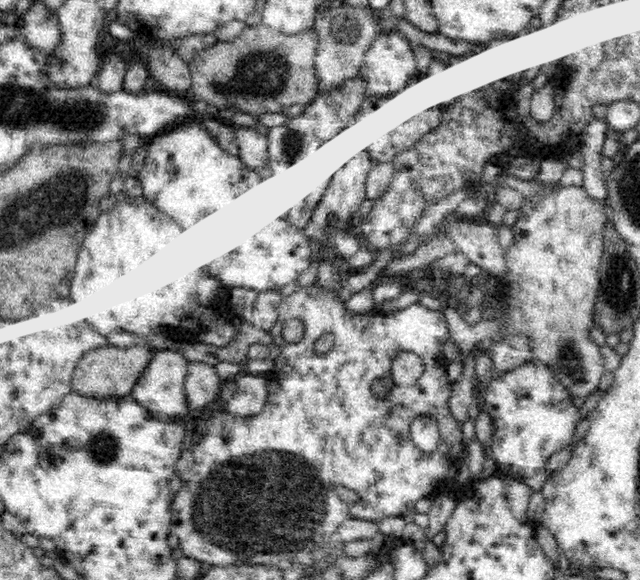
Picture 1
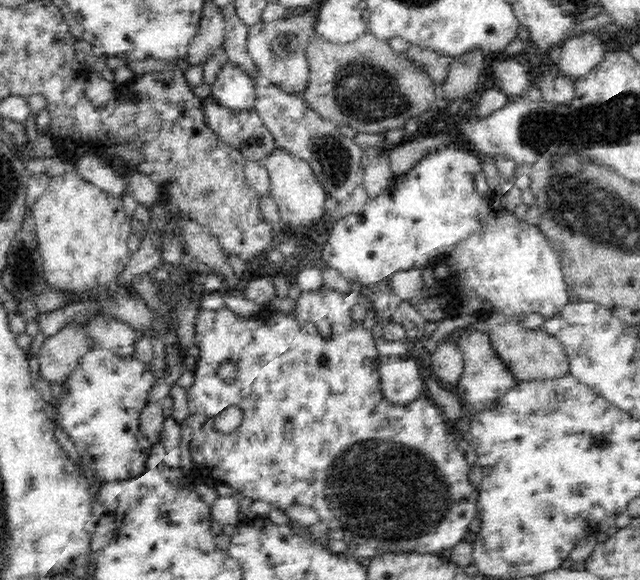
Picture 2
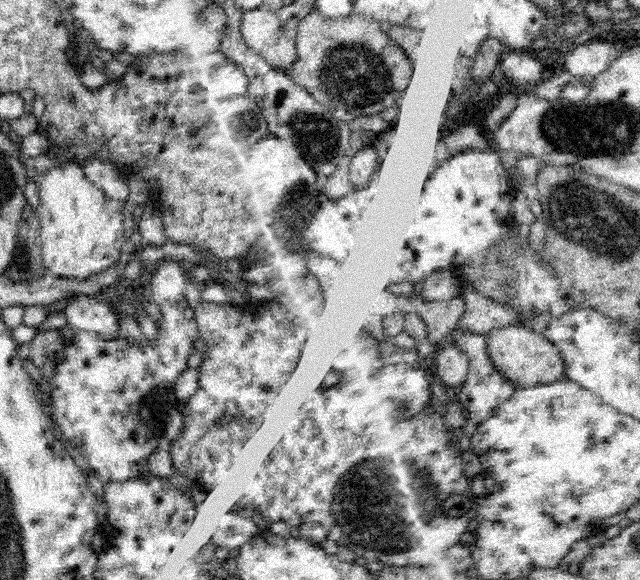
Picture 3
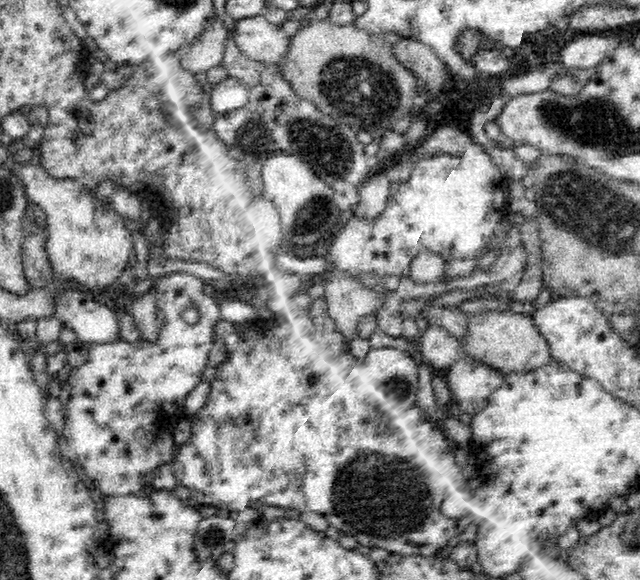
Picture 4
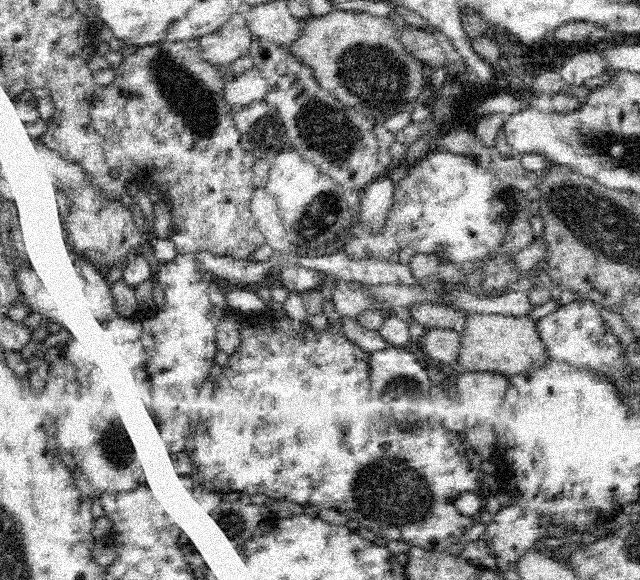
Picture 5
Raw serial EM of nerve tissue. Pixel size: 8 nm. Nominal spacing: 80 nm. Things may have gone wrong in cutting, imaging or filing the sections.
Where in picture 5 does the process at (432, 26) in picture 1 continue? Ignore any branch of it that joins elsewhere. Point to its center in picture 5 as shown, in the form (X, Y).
(232, 43)

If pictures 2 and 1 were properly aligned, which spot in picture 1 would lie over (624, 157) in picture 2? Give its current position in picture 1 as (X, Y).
(16, 151)

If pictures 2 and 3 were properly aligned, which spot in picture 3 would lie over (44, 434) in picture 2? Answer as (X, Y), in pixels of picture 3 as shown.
(42, 428)

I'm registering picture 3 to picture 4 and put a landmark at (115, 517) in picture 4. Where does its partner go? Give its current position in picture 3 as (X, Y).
(116, 509)

